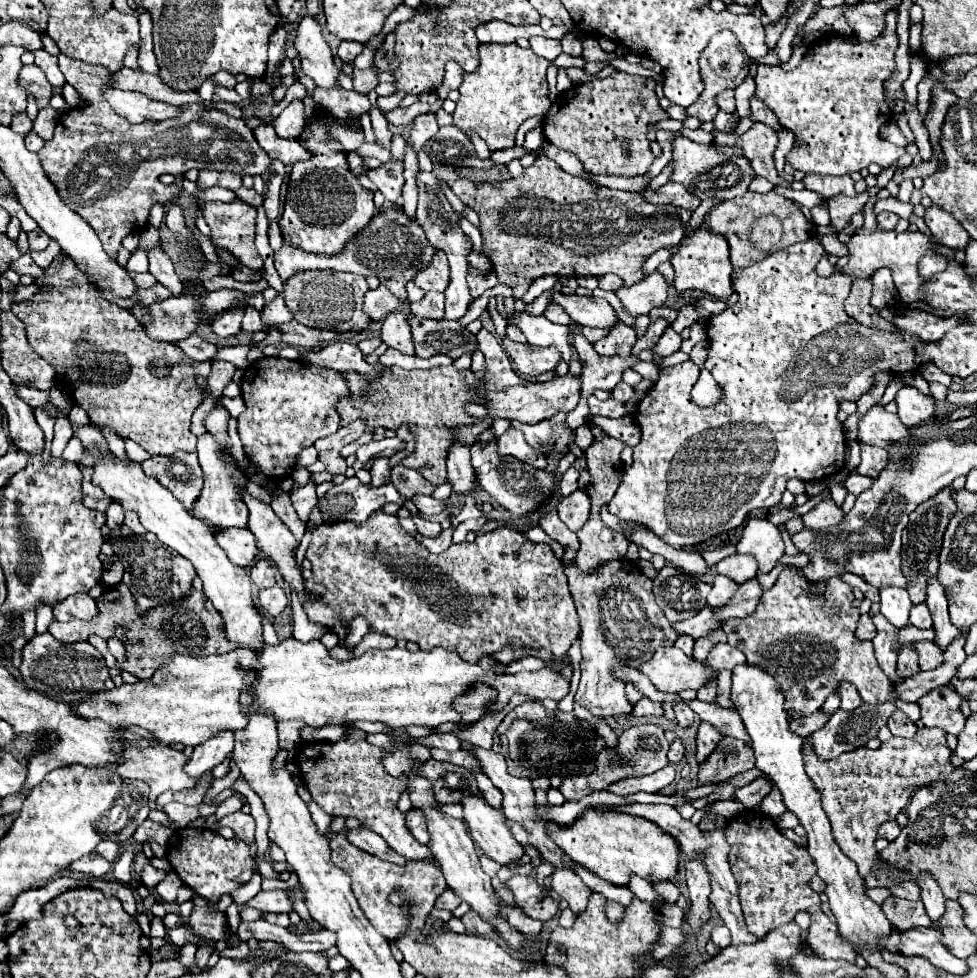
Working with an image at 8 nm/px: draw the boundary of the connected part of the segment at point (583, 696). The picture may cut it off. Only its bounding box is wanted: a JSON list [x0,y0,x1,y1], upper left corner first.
[566,562,678,718]

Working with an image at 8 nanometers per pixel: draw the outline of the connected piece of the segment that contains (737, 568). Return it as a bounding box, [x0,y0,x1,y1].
[716,554,756,584]

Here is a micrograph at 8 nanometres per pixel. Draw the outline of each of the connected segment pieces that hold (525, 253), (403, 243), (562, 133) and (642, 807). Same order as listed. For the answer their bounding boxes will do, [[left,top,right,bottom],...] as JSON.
[[448,156,684,300],[274,208,438,302],[544,72,670,176],[592,804,760,944]]

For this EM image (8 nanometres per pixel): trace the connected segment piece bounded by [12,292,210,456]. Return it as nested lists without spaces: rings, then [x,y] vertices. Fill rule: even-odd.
[[[96,292],[96,300],[92,302],[66,302],[66,304],[56,304],[56,302],[44,302],[44,304],[28,304],[28,306],[12,306],[12,312],[24,322],[26,326],[26,332],[28,332],[28,340],[32,344],[32,348],[44,358],[48,360],[54,368],[56,368],[56,374],[58,374],[58,382],[64,384],[64,378],[68,376],[68,396],[78,404],[82,406],[88,416],[90,416],[90,422],[92,424],[104,424],[112,430],[116,430],[122,438],[130,438],[134,440],[136,444],[140,444],[150,456],[172,456],[174,452],[178,450],[184,450],[184,452],[192,452],[196,448],[196,436],[190,432],[190,420],[192,420],[192,414],[194,410],[200,406],[200,388],[196,384],[196,374],[202,374],[202,376],[208,376],[210,374],[210,364],[208,362],[194,362],[190,360],[184,350],[180,350],[178,346],[170,344],[170,342],[160,342],[160,340],[152,340],[148,338],[148,334],[144,332],[142,324],[126,310],[126,308],[120,308],[112,302],[108,302],[104,296],[100,296]]]

